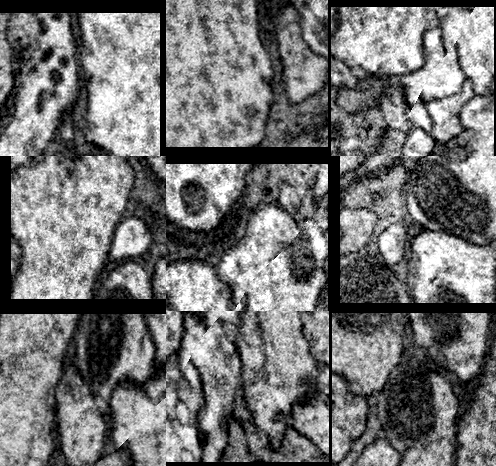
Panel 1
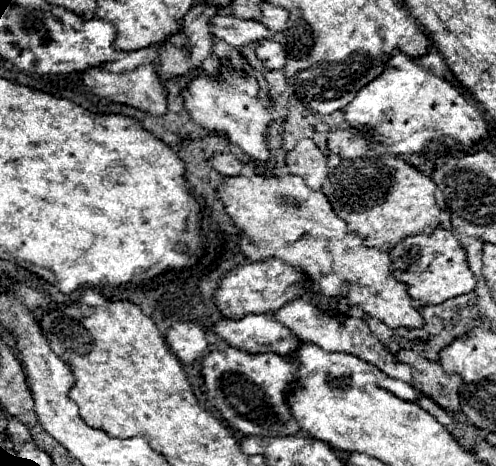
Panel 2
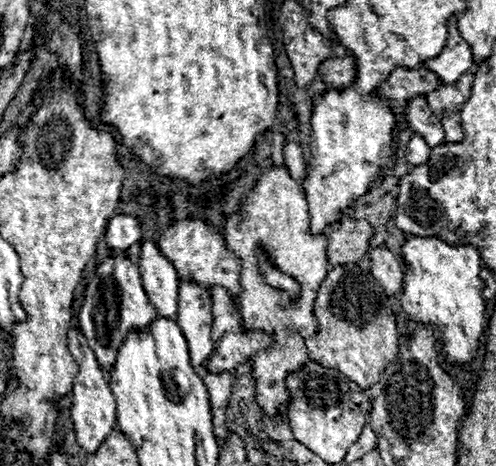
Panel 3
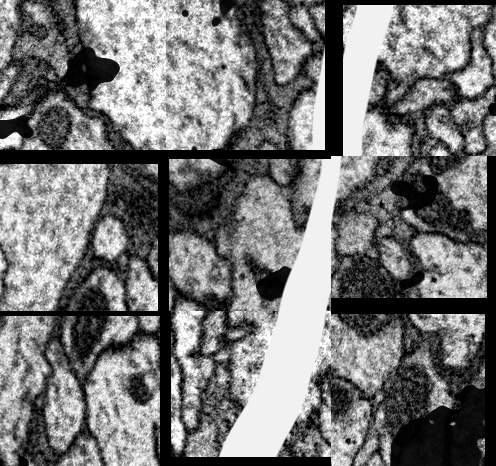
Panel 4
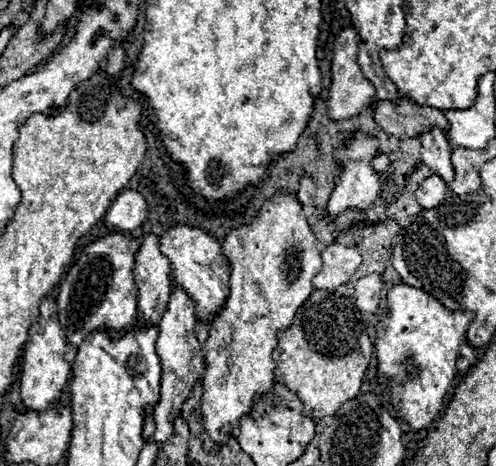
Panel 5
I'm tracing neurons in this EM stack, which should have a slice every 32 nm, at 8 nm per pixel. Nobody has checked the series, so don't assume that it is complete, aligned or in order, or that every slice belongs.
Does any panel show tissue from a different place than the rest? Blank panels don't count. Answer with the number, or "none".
none

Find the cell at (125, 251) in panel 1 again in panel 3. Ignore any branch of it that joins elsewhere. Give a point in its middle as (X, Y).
(123, 232)

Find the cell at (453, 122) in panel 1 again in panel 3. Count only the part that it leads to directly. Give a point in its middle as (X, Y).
(447, 101)

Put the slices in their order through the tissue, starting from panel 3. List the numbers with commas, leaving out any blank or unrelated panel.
3, 4, 2, 5, 1

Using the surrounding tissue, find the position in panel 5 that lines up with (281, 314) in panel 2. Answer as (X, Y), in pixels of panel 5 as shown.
(178, 289)

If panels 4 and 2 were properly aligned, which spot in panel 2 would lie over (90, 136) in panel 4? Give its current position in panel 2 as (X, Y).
(96, 309)

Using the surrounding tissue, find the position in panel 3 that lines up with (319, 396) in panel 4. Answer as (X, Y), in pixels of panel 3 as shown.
(290, 397)

